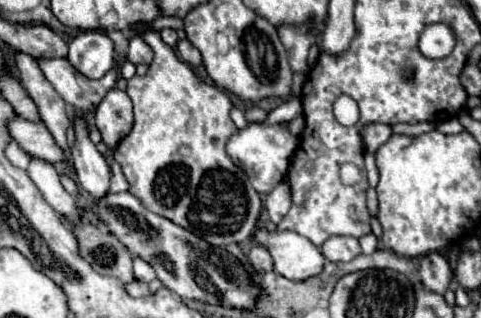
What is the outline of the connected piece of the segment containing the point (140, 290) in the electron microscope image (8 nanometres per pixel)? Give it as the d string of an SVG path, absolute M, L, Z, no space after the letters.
M135 279L135 281L131 281L131 283L125 285L125 291L127 291L131 297L145 297L145 295L155 293L159 287L161 287L161 281L159 281L159 279L151 281L151 283L143 283L143 281L137 281L137 279Z

